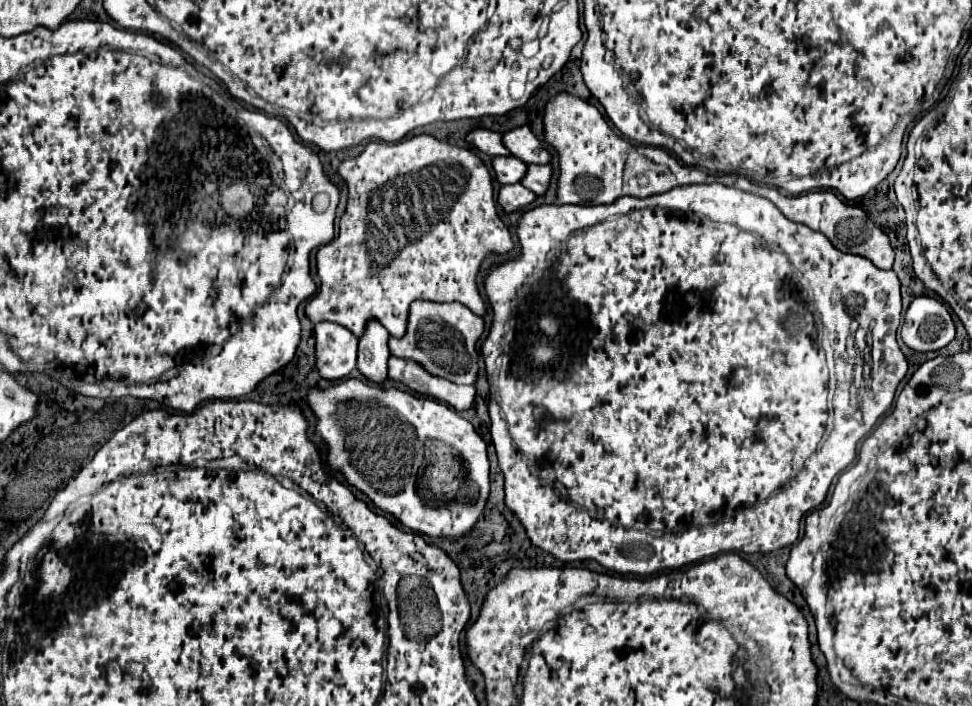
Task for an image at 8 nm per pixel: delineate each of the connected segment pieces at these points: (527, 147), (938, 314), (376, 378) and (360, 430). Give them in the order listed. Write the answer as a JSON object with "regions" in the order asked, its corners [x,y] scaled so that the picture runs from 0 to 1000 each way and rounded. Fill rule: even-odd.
{"regions":[[[[541,177],[519,188],[519,205],[525,211],[525,217],[529,222],[537,225],[539,231],[562,234],[568,228],[566,214],[562,214],[562,208],[549,194],[545,180],[541,180]]],[[[947,418],[936,429],[926,472],[928,483],[936,494],[947,500],[965,497],[973,492],[981,480],[981,475],[984,466],[979,446],[967,424]]],[[[381,455],[377,472],[370,477],[368,525],[383,542],[395,542],[399,537],[399,477],[389,455]]],[[[368,537],[352,540],[333,554],[319,551],[317,571],[327,591],[325,613],[337,630],[337,659],[350,667],[362,690],[379,701],[389,721],[405,729],[416,746],[440,761],[479,758],[490,744],[504,695],[504,659],[496,619],[488,610],[486,599],[467,579],[461,579],[453,568],[426,562],[409,551],[393,551]],[[354,605],[358,610],[356,630],[362,639],[354,636]],[[440,622],[455,625],[473,642],[481,681],[490,681],[488,687],[492,690],[492,701],[486,712],[473,715],[471,710],[463,710],[463,715],[442,718],[430,704],[428,676],[436,653],[436,627]]]]}

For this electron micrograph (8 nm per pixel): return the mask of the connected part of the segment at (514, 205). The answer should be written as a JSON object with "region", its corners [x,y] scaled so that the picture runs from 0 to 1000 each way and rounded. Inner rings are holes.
{"region":[[[516,262],[514,265],[514,276],[512,276],[512,288],[516,290],[516,296],[521,302],[529,302],[529,299],[537,299],[541,296],[547,285],[551,282],[551,276],[541,268],[539,262]]]}

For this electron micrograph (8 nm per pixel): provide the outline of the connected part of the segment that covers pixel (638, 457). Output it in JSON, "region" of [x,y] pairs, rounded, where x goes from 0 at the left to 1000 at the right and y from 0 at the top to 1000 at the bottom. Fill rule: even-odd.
{"region":[[[728,259],[728,262],[706,262],[706,265],[689,268],[687,273],[671,276],[671,279],[665,279],[665,282],[638,279],[632,290],[611,290],[611,293],[607,293],[607,290],[556,290],[556,293],[551,293],[547,299],[537,302],[535,319],[533,319],[533,336],[535,336],[535,347],[537,347],[537,364],[527,367],[523,373],[514,375],[514,378],[508,378],[504,384],[504,390],[500,392],[500,418],[502,418],[504,432],[506,432],[507,456],[503,475],[496,484],[495,501],[498,507],[502,534],[510,524],[511,513],[514,517],[512,545],[510,545],[512,548],[512,562],[507,564],[502,575],[505,595],[504,615],[507,629],[510,630],[510,642],[512,642],[516,670],[521,676],[521,687],[519,687],[521,715],[525,718],[525,724],[529,724],[533,729],[533,735],[541,746],[541,755],[543,755],[545,766],[551,775],[568,783],[576,795],[609,792],[609,795],[615,795],[619,803],[630,806],[630,809],[640,812],[640,814],[646,814],[646,812],[669,814],[669,812],[675,812],[675,809],[681,809],[681,806],[698,806],[698,803],[704,803],[704,800],[710,800],[710,797],[718,797],[720,792],[737,789],[741,783],[757,783],[757,780],[763,780],[763,783],[792,783],[796,778],[815,772],[821,763],[821,755],[823,755],[823,735],[833,721],[840,721],[842,715],[848,712],[848,707],[852,701],[852,693],[856,687],[856,678],[877,656],[877,650],[881,647],[881,627],[887,619],[891,619],[897,610],[903,591],[909,588],[912,579],[916,579],[916,574],[920,568],[920,559],[922,559],[922,551],[924,551],[926,540],[934,528],[934,511],[932,511],[932,506],[926,497],[924,483],[922,483],[922,469],[924,469],[924,460],[926,460],[926,441],[928,441],[926,398],[924,398],[922,387],[920,384],[907,384],[907,381],[899,378],[897,370],[891,370],[889,364],[862,358],[862,353],[858,353],[858,347],[854,347],[852,336],[846,336],[846,330],[835,327],[829,319],[821,319],[821,316],[809,310],[786,279],[778,279],[774,273],[765,273],[761,268],[747,265],[747,262],[741,262],[741,259]],[[568,353],[584,353],[582,367],[572,370],[572,390],[574,390],[572,392],[574,395],[572,409],[568,409]],[[578,534],[582,534],[582,568],[586,568],[586,579],[582,579],[582,636],[578,636],[578,568],[574,568],[574,557],[578,557],[578,545],[574,545],[574,540],[578,540]]]}

